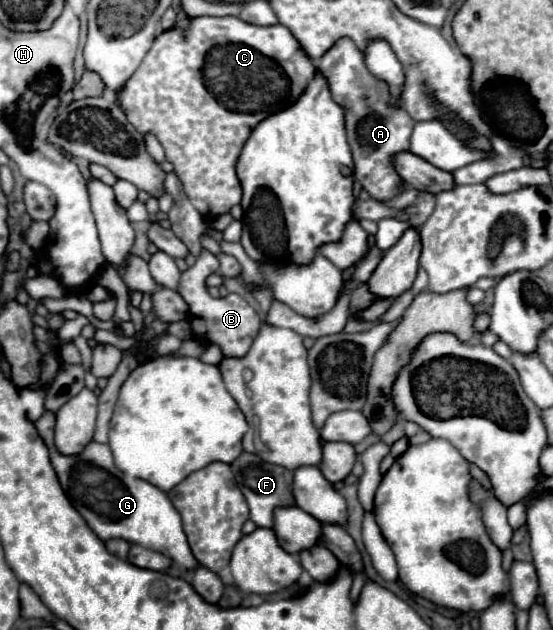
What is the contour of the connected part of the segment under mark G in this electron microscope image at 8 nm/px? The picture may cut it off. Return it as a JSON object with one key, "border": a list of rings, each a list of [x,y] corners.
{"border":[[[46,411],[36,421],[36,429],[50,449],[50,461],[60,479],[60,485],[64,487],[64,493],[72,501],[74,509],[84,517],[88,527],[102,541],[120,537],[128,543],[138,543],[142,547],[162,551],[182,569],[192,569],[198,565],[182,531],[180,515],[164,491],[142,479],[128,477],[120,469],[116,469],[110,447],[104,443],[90,441],[80,459],[78,455],[58,455],[58,449],[54,447],[54,419],[50,411]]]}

